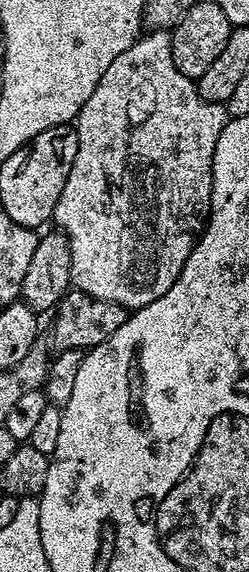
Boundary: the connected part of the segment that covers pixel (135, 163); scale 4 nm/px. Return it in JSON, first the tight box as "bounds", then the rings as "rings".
{"bounds":[52,29,229,311],"rings":[[[158,29],[145,32],[136,38],[110,67],[106,67],[106,75],[98,79],[94,93],[81,107],[77,115],[74,128],[78,135],[78,155],[74,155],[74,163],[70,167],[70,175],[66,179],[66,187],[62,187],[62,195],[58,195],[58,203],[52,212],[54,225],[59,232],[68,237],[70,243],[70,271],[72,272],[72,285],[82,290],[94,299],[102,299],[106,303],[118,303],[123,309],[135,311],[154,303],[170,287],[174,287],[174,279],[182,271],[190,251],[196,245],[196,238],[204,232],[204,222],[210,207],[212,194],[212,164],[214,163],[214,147],[218,143],[218,135],[224,130],[224,125],[229,121],[228,110],[224,105],[203,101],[196,90],[193,78],[182,75],[178,67],[174,67],[172,54],[172,34],[169,30]]]}

